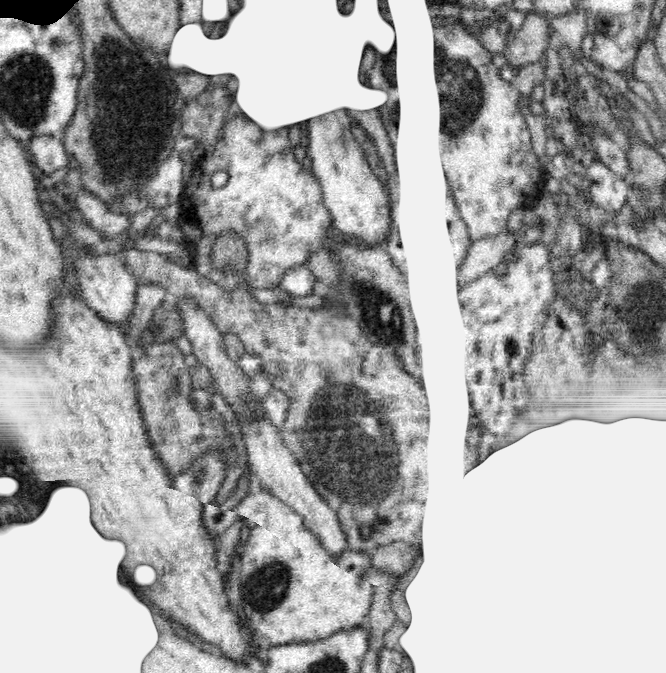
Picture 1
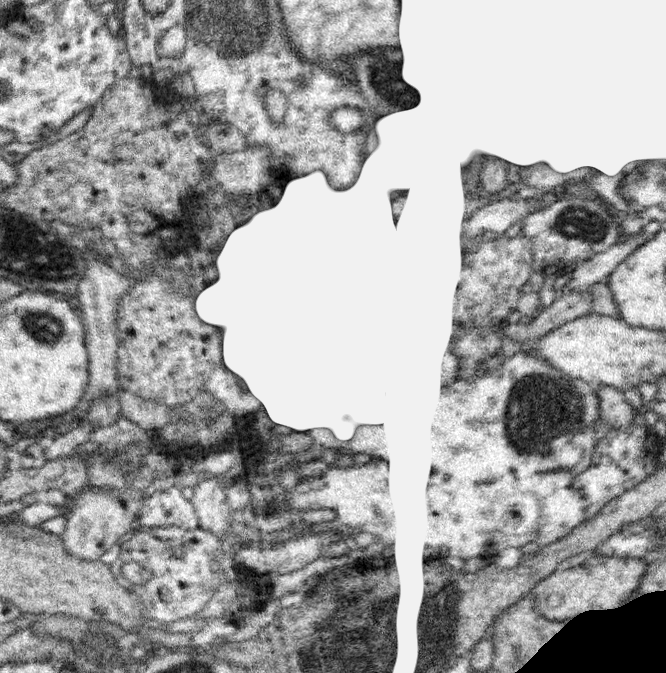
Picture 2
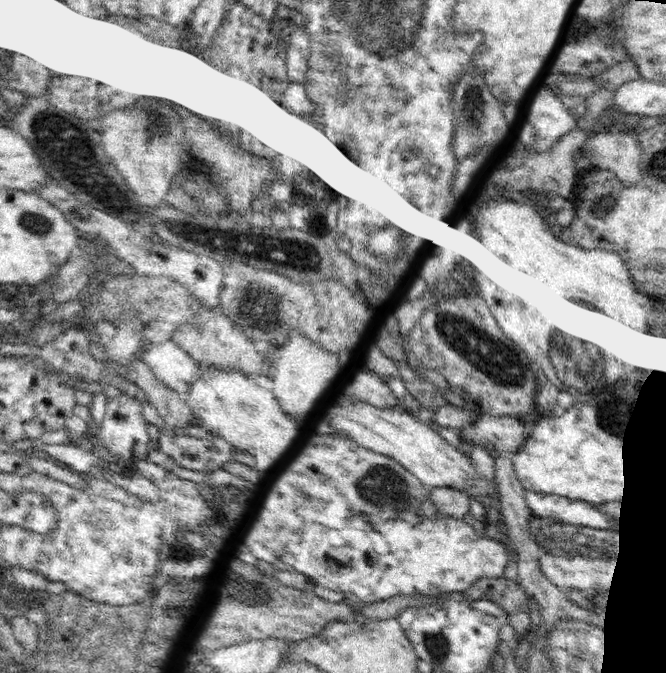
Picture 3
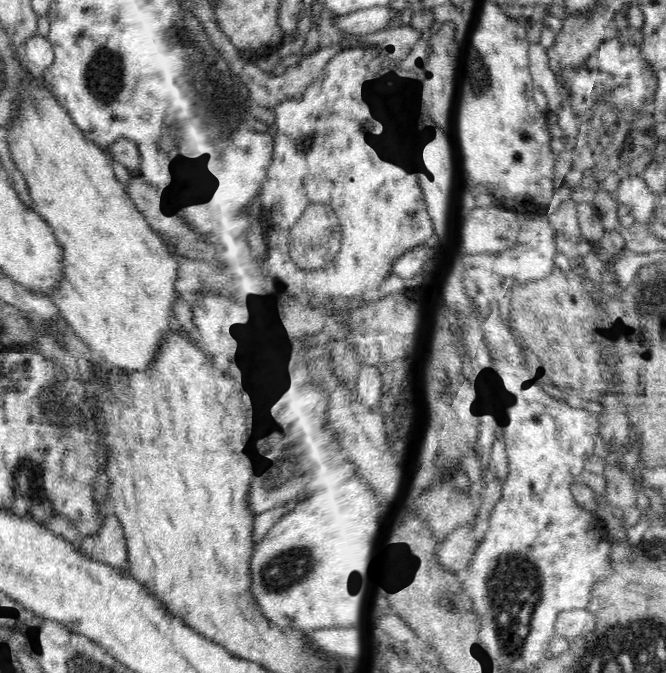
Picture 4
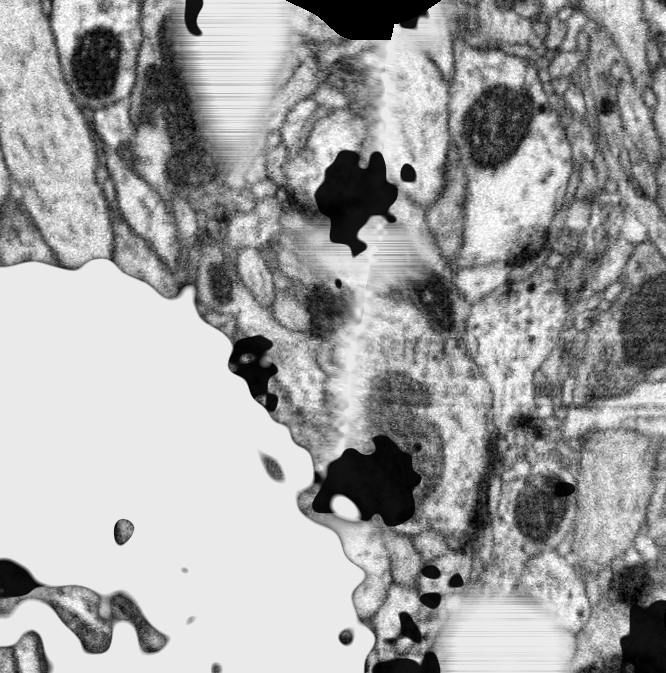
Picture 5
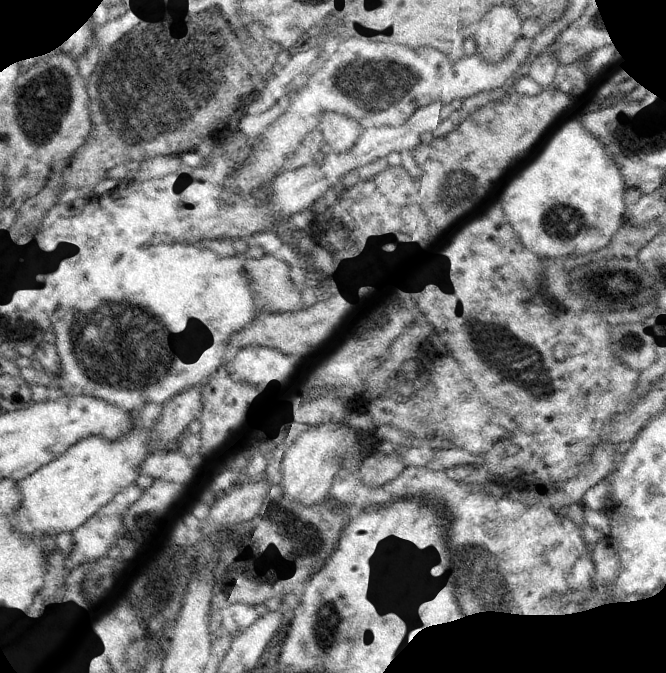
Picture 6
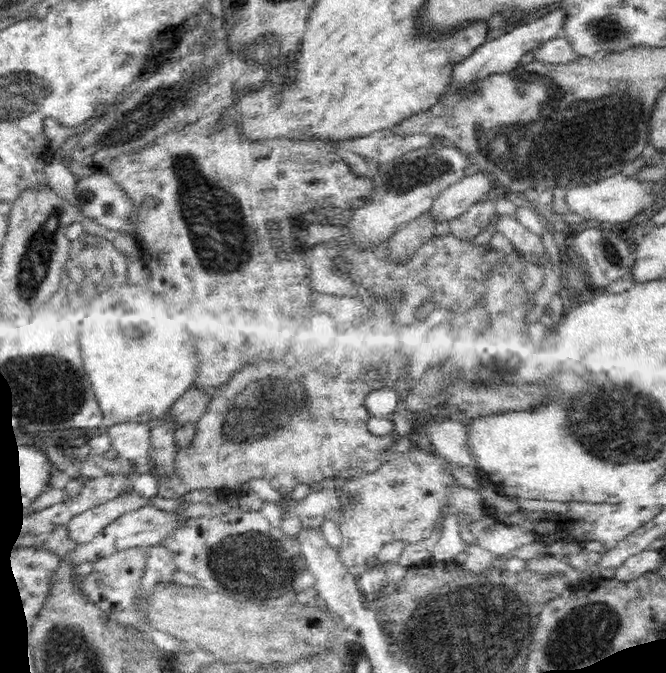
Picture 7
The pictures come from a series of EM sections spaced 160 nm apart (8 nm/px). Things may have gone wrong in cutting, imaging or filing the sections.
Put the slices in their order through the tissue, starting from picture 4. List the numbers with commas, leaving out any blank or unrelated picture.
4, 1, 5, 7, 6, 2, 3

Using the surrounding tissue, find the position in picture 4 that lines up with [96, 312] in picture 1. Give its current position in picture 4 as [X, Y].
[188, 316]

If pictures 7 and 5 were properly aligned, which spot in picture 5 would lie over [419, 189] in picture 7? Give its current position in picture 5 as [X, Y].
[224, 272]

